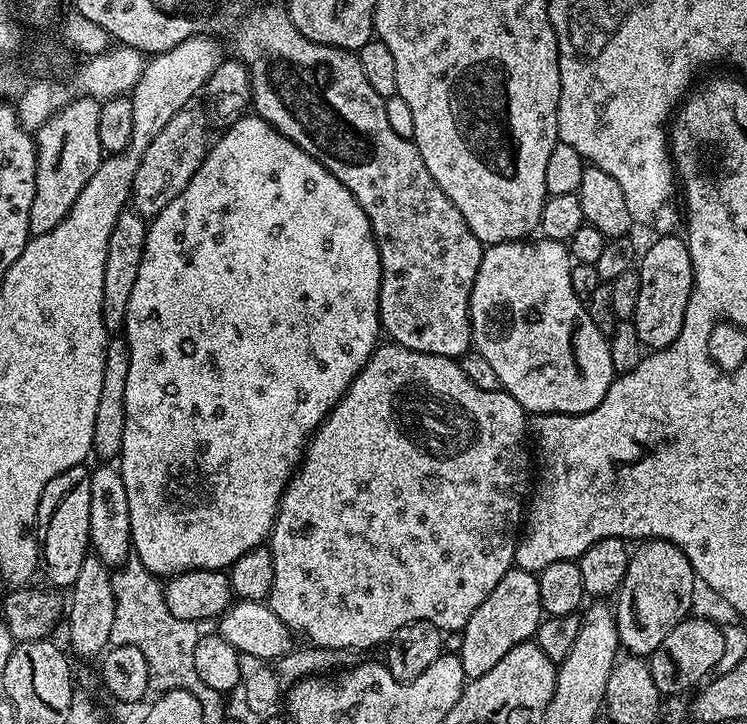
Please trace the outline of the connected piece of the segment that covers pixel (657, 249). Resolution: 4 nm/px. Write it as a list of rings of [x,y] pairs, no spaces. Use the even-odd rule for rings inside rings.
[[[660,234],[656,241],[648,244],[648,250],[638,260],[640,285],[638,286],[638,306],[634,323],[638,330],[638,338],[645,349],[655,350],[670,346],[682,334],[682,326],[686,318],[686,306],[690,302],[692,293],[692,259],[687,243],[680,240],[676,234]]]

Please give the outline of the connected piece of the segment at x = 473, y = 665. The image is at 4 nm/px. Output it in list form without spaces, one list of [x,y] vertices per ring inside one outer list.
[[[513,566],[506,574],[502,574],[498,586],[486,594],[486,602],[482,602],[482,606],[470,614],[470,622],[466,622],[459,633],[458,655],[465,677],[473,680],[486,674],[486,670],[491,670],[501,658],[506,658],[514,646],[529,643],[535,637],[541,619],[539,575]]]

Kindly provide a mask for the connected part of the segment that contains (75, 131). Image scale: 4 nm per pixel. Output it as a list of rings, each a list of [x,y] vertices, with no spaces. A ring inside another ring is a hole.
[[[80,96],[69,100],[60,112],[54,113],[34,134],[36,142],[36,185],[34,203],[30,205],[29,237],[50,234],[66,214],[70,206],[78,202],[78,194],[98,170],[102,149],[98,142],[98,114],[101,101]]]

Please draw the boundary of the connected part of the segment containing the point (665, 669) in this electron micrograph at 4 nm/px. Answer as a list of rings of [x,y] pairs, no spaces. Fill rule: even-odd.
[[[685,618],[681,624],[674,626],[674,630],[666,634],[662,646],[658,646],[658,650],[654,650],[650,657],[654,686],[659,690],[661,697],[691,693],[705,677],[716,672],[718,660],[724,655],[721,625],[711,624],[708,620],[692,619]],[[707,672],[710,673],[707,674]]]

